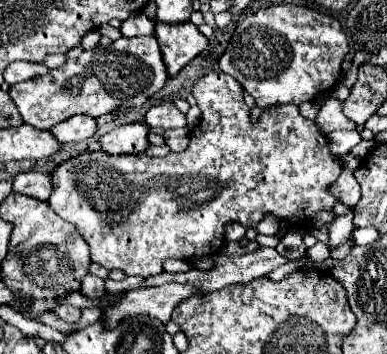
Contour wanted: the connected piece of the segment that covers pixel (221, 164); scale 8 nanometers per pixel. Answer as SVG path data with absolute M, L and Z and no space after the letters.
M209 73L203 79L199 79L193 85L193 97L197 99L197 107L201 109L201 121L197 125L197 135L195 139L189 141L189 147L181 153L169 153L167 157L149 157L145 153L139 155L107 155L105 151L85 151L77 157L71 157L63 163L59 163L53 171L51 171L51 183L53 183L53 193L47 199L47 203L53 207L53 211L75 225L75 229L79 231L79 235L87 241L87 245L91 247L91 261L103 265L105 269L123 269L127 275L143 275L143 277L151 277L161 273L161 263L165 259L183 259L183 261L193 261L199 259L203 255L213 255L219 253L223 243L225 243L225 225L231 221L241 223L243 227L255 227L267 213L273 213L279 219L293 219L295 225L305 227L307 221L311 221L319 211L333 209L335 197L329 193L329 185L339 177L341 173L341 159L333 157L333 153L329 151L329 143L327 137L317 129L317 125L309 119L305 119L299 109L295 105L277 105L271 109L265 109L257 121L251 119L251 109L247 107L247 103L243 101L243 87L239 85L237 79L233 79L227 73Z

